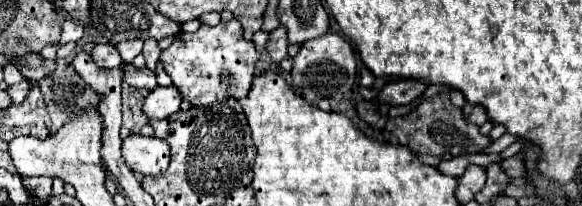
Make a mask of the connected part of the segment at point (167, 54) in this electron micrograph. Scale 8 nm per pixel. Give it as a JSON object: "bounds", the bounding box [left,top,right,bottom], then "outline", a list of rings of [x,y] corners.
{"bounds":[160,18,258,108],"outline":[[[232,18],[216,26],[202,24],[202,28],[190,34],[176,34],[172,46],[162,50],[160,62],[182,94],[182,100],[190,102],[194,108],[208,108],[212,104],[226,104],[228,98],[240,100],[248,96],[258,54],[254,44],[244,38],[242,24]]]}

